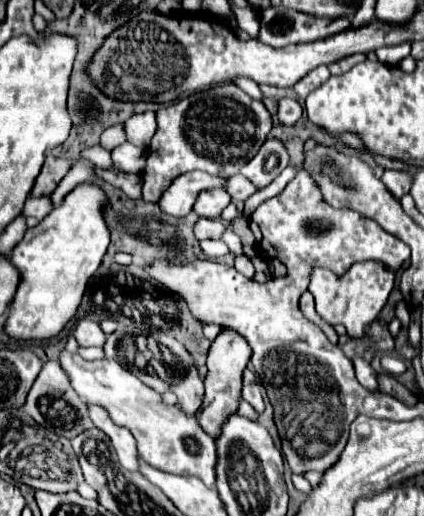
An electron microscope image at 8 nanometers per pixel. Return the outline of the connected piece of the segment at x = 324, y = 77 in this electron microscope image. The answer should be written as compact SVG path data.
M322 65L322 67L314 69L312 73L308 73L306 77L302 77L302 79L294 85L294 91L298 93L300 99L306 99L308 93L314 91L314 89L318 89L324 81L328 81L328 77L330 77L330 71L328 71L328 67Z

